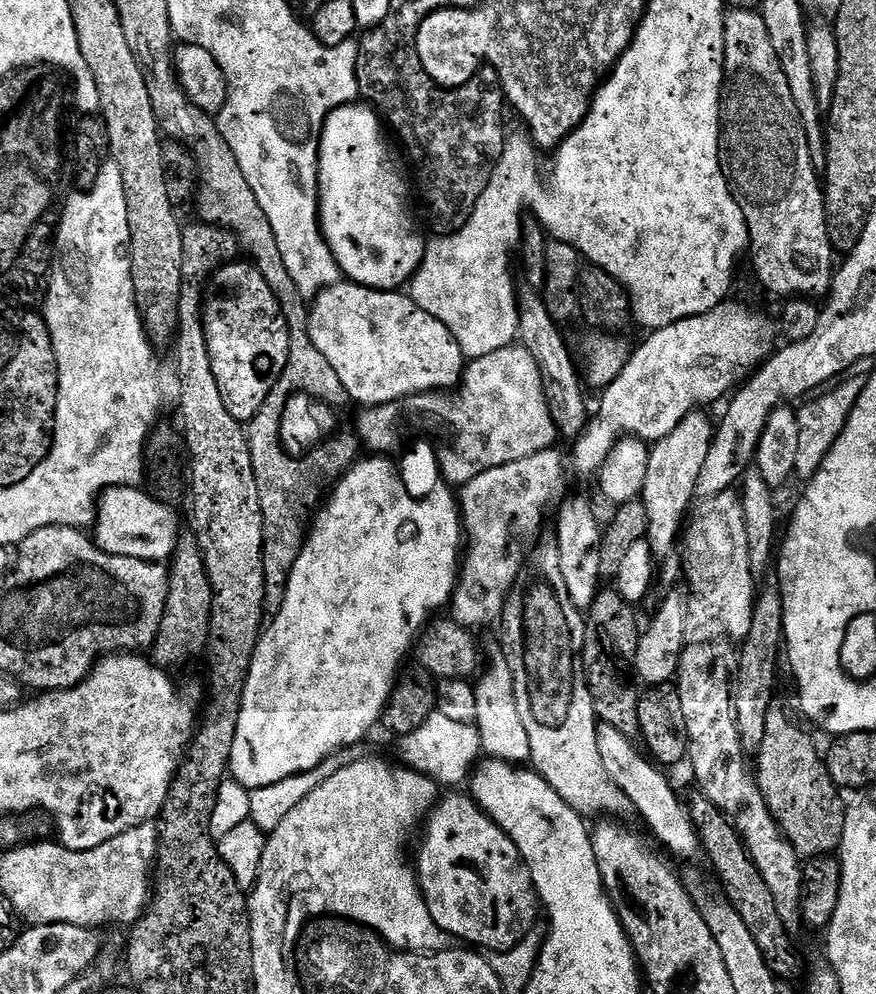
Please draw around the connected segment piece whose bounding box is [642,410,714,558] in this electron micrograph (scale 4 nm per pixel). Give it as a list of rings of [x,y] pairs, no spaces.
[[[697,410],[682,418],[682,422],[678,422],[678,426],[674,426],[674,430],[666,434],[666,438],[651,445],[648,453],[646,482],[642,493],[648,519],[646,544],[652,547],[653,554],[660,556],[659,558],[667,557],[673,551],[675,542],[677,545],[686,517],[697,499],[698,474],[706,462],[706,454],[710,454],[714,435],[713,421],[708,421],[704,412],[707,411]]]

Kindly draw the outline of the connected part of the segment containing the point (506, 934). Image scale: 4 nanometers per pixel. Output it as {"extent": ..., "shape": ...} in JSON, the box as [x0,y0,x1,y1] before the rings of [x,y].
{"extent":[414,795,538,952],"shape":[[[441,795],[436,803],[432,805],[426,817],[426,823],[422,828],[423,832],[424,841],[420,844],[420,853],[417,854],[416,860],[414,859],[414,871],[416,873],[416,881],[420,883],[420,892],[424,895],[424,901],[430,910],[430,918],[434,918],[434,922],[438,922],[438,926],[442,931],[447,932],[449,936],[455,938],[457,941],[463,942],[465,945],[475,946],[477,949],[487,950],[488,952],[507,952],[509,948],[526,939],[529,933],[531,933],[528,931],[531,930],[532,923],[536,920],[536,912],[538,916],[538,897],[536,887],[532,881],[532,875],[526,866],[526,862],[522,858],[522,854],[518,850],[518,846],[514,846],[511,838],[480,809],[479,804],[472,799],[471,795]]]}

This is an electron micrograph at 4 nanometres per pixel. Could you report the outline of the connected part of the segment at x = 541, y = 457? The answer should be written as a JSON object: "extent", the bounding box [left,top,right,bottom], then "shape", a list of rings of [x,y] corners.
{"extent":[450,450,563,630],"shape":[[[549,450],[530,454],[530,458],[518,458],[518,462],[506,462],[506,466],[494,466],[494,470],[478,474],[478,478],[459,489],[458,503],[460,519],[464,525],[466,551],[462,556],[460,579],[456,581],[456,591],[452,593],[450,601],[451,619],[457,620],[469,630],[484,628],[487,624],[495,625],[499,621],[500,615],[504,613],[504,603],[520,578],[526,557],[541,535],[540,519],[544,516],[544,508],[551,506],[563,480],[560,456],[556,450]]]}

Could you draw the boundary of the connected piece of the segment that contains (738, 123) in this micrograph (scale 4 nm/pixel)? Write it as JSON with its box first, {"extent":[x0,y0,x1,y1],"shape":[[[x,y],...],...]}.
{"extent":[720,8,834,298],"shape":[[[733,8],[724,17],[724,87],[720,94],[720,168],[732,191],[732,199],[738,202],[742,214],[746,218],[746,240],[752,243],[752,268],[760,279],[760,284],[768,292],[783,298],[820,298],[827,297],[834,275],[834,253],[830,234],[826,230],[826,210],[824,209],[824,189],[821,177],[818,175],[817,165],[812,162],[812,152],[808,149],[808,136],[804,132],[804,125],[800,122],[800,113],[796,110],[796,103],[792,100],[790,86],[786,82],[786,74],[778,62],[778,54],[774,54],[774,46],[770,42],[770,33],[766,30],[766,23],[759,11]]]}

